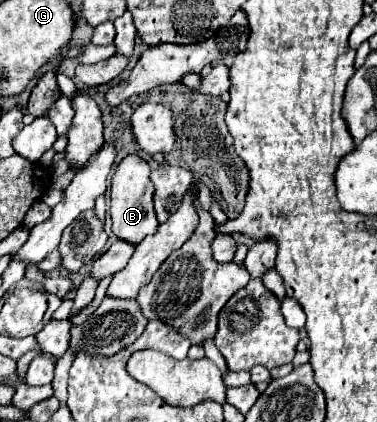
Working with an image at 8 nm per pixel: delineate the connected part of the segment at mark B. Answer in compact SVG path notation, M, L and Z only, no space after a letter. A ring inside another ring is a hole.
M132 154L126 156L112 178L112 190L110 190L110 218L112 218L112 232L128 242L128 244L140 244L142 238L154 234L158 230L158 220L154 214L154 206L152 206L152 182L148 180L148 174L152 172L152 168L148 166L146 160L142 160L140 156Z

